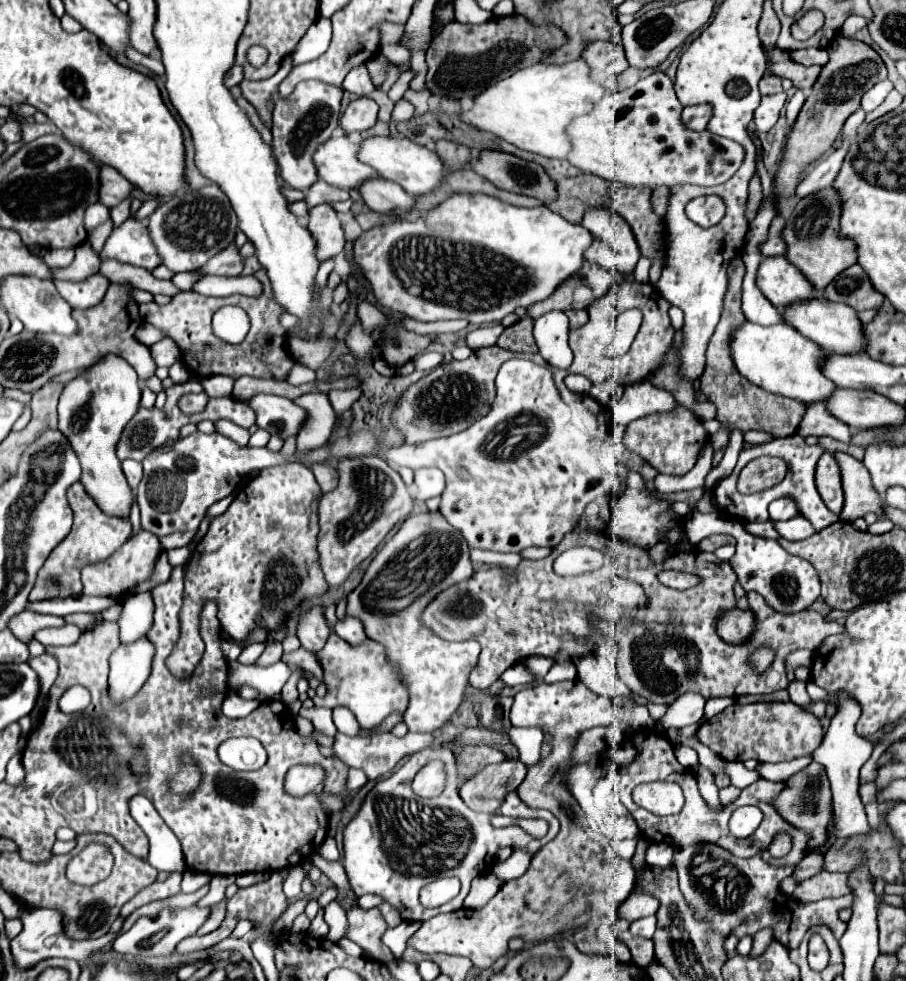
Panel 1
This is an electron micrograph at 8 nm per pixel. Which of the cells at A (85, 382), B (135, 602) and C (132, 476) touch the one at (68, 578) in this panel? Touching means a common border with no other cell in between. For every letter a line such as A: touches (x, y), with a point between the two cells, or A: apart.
A: touches (97, 503)
B: apart
C: apart

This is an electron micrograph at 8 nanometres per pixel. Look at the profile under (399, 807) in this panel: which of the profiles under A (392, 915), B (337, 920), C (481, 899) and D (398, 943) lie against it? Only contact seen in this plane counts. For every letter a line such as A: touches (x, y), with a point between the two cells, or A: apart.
A: touches (394, 907)
B: apart
C: touches (470, 884)
D: touches (412, 920)

